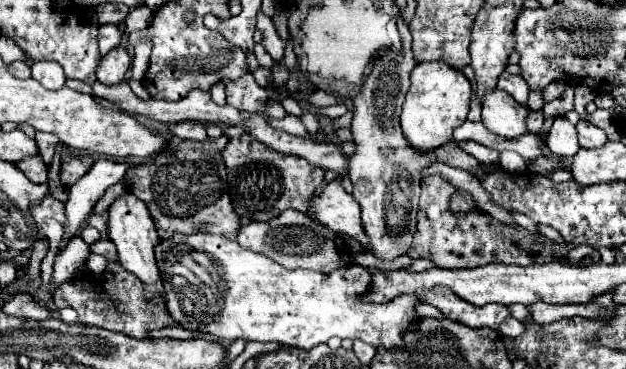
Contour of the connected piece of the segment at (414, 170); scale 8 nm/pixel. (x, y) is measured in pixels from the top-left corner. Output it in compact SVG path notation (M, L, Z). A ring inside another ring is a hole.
M397 18L397 30L401 36L401 50L395 52L391 48L381 50L379 56L373 58L371 62L371 74L365 78L361 90L357 92L357 96L353 96L353 122L351 122L351 132L353 132L353 140L357 144L355 154L349 158L349 178L353 182L353 198L361 204L361 218L363 218L363 228L369 236L369 252L377 258L377 260L395 260L403 254L409 252L411 244L413 244L413 234L417 228L417 204L419 204L419 184L421 184L421 168L427 166L429 162L447 162L455 168L463 168L463 170L475 170L477 168L477 160L473 156L469 156L467 152L463 152L461 148L457 148L453 142L447 142L443 148L439 150L431 150L431 152L415 152L407 140L401 134L401 126L399 126L399 114L401 114L401 104L403 98L409 90L409 74L415 68L415 60L411 54L411 32L407 28L407 24L403 22L403 18ZM395 76L407 76L407 82L399 82L395 80Z

